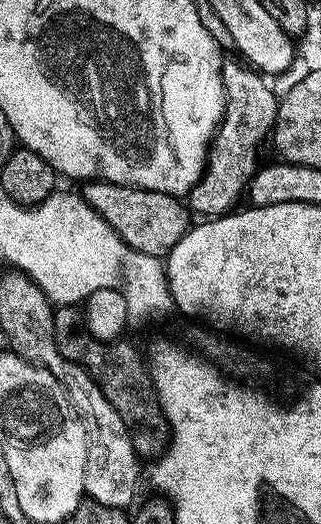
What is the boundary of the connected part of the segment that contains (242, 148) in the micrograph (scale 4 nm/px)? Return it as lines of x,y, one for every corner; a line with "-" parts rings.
227,60
223,63
223,121
219,123
215,137
211,139
211,147
207,149
202,176
185,195
190,213
195,216
203,214
199,216
207,220
222,218
240,205
247,185
251,183
251,177
261,165
259,149
262,148
263,141
268,141
271,131
274,130
275,117
279,111
279,99
275,98
271,91
268,79
250,65
239,62

